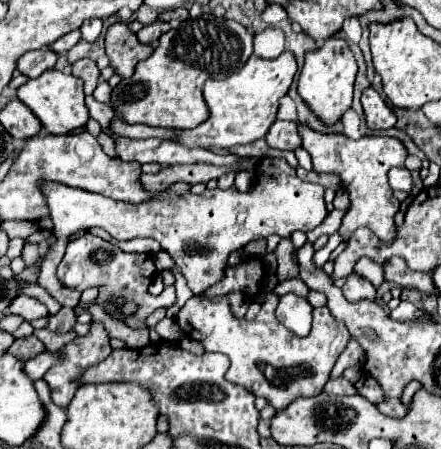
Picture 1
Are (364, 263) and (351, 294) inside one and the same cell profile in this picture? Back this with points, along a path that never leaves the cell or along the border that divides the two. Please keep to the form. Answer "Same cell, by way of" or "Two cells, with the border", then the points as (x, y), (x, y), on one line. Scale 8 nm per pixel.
Two cells, with the border (354, 273), (369, 280), (369, 282), (371, 282), (373, 286), (376, 286), (377, 289)

